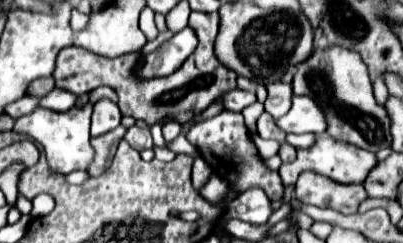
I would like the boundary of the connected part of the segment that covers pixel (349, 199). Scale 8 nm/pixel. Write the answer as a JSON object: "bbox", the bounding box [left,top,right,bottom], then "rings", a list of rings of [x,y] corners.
{"bbox":[297,172,365,214],"rings":[[[301,172],[297,180],[297,200],[319,208],[333,208],[341,214],[355,214],[365,198],[363,184],[339,184],[317,172]]]}

